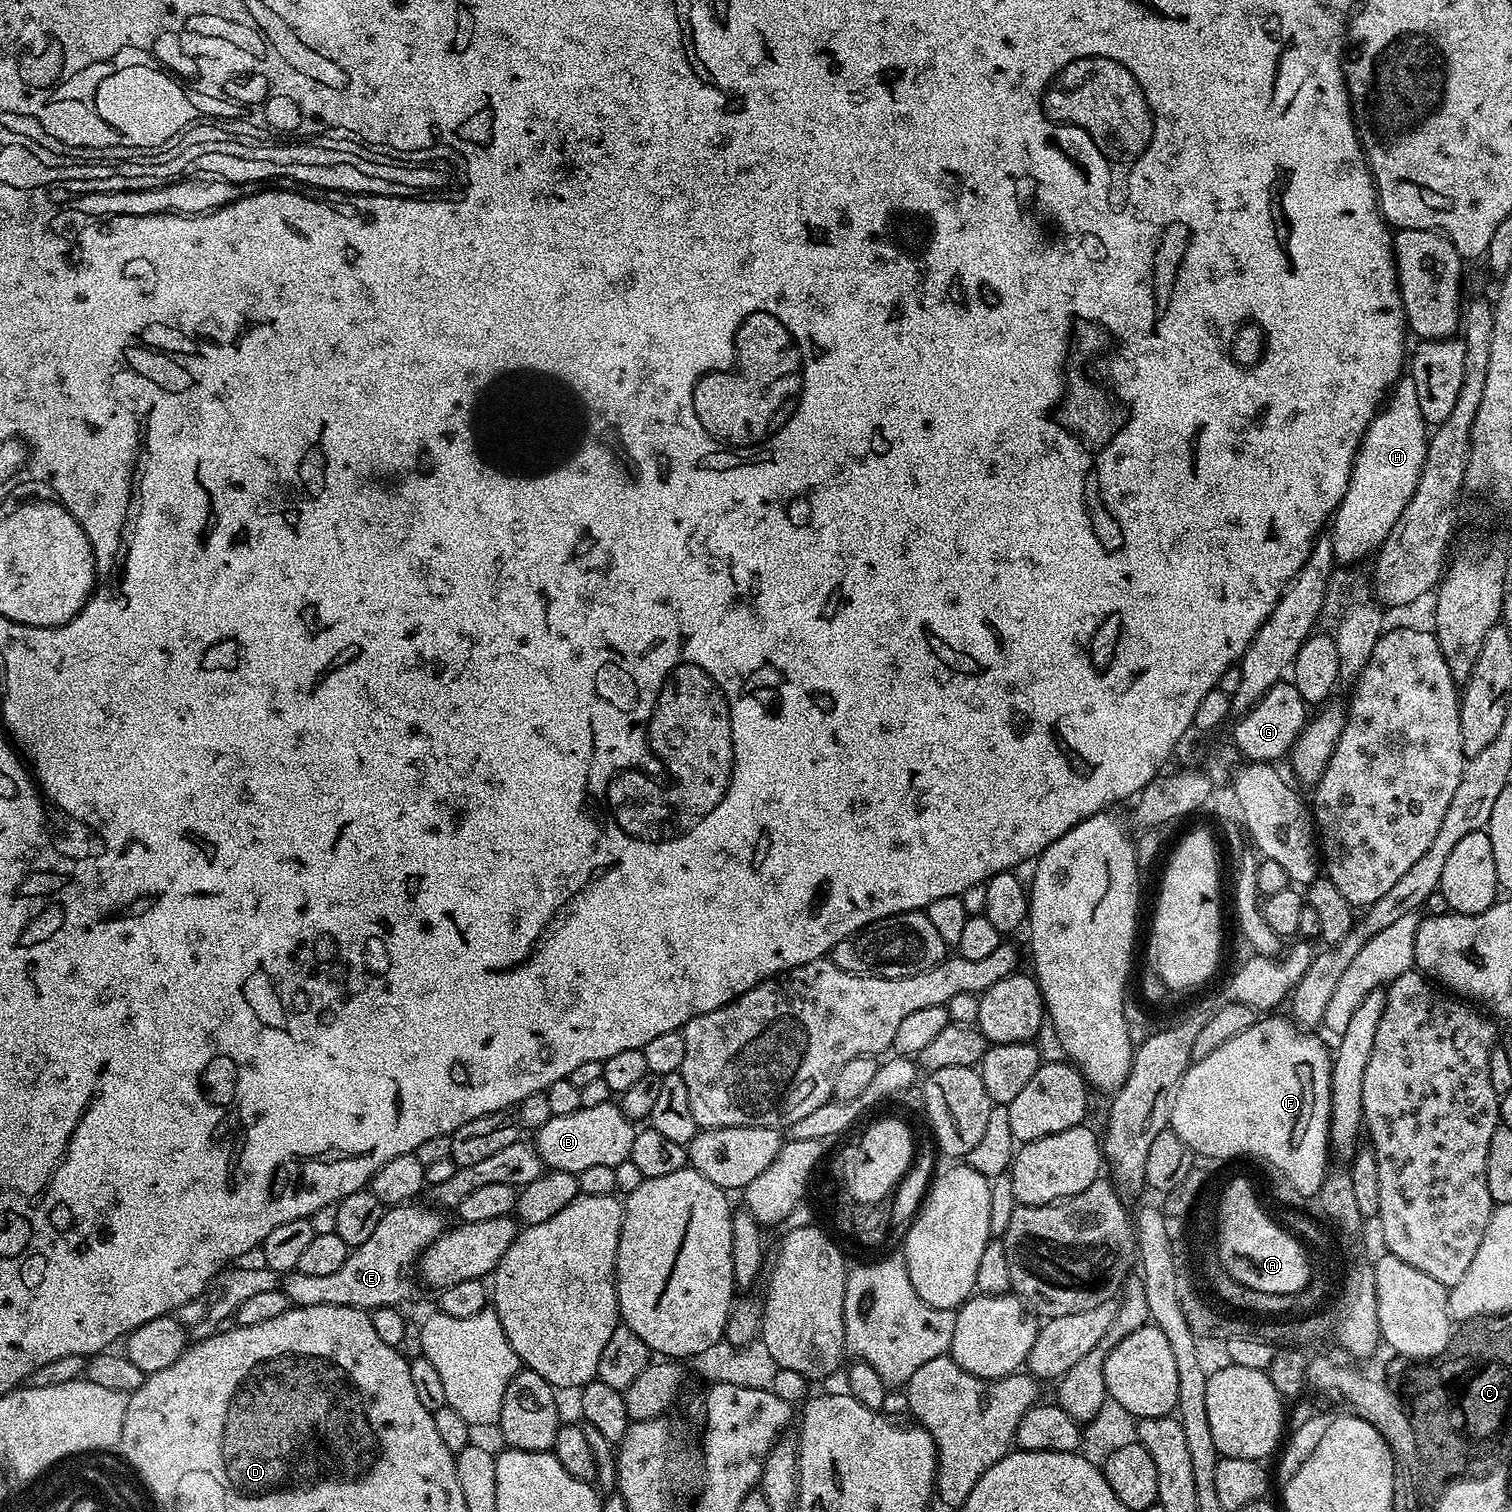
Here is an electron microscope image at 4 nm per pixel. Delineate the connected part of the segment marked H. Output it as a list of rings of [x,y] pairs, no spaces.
[[[1410,374],[1401,375],[1396,381],[1387,400],[1384,401],[1370,426],[1364,431],[1360,448],[1356,452],[1356,461],[1352,464],[1350,482],[1342,502],[1336,507],[1334,519],[1330,524],[1330,539],[1336,555],[1337,565],[1356,564],[1373,555],[1383,544],[1384,539],[1394,530],[1394,526],[1402,518],[1402,510],[1414,498],[1414,490],[1420,481],[1422,466],[1428,453],[1429,425],[1424,423],[1422,410],[1418,406],[1418,389],[1414,386],[1414,378]]]

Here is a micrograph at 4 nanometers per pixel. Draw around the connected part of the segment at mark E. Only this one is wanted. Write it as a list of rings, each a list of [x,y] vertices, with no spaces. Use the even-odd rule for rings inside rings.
[[[409,1202],[389,1207],[382,1214],[382,1219],[378,1221],[378,1227],[372,1231],[370,1238],[366,1238],[366,1242],[362,1242],[362,1246],[351,1249],[346,1258],[346,1262],[342,1262],[342,1266],[338,1266],[338,1270],[334,1270],[334,1274],[302,1274],[299,1270],[287,1273],[282,1280],[282,1291],[286,1294],[289,1305],[298,1308],[301,1308],[302,1306],[354,1306],[355,1308],[362,1308],[365,1310],[374,1308],[394,1308],[403,1305],[403,1300],[408,1300],[412,1296],[412,1276],[414,1280],[414,1269],[417,1267],[420,1259],[420,1253],[432,1245],[433,1242],[446,1230],[446,1223],[444,1224],[443,1218],[440,1217],[443,1215],[441,1215],[435,1207],[427,1207],[428,1208],[423,1208],[423,1206],[420,1205],[420,1202]]]

